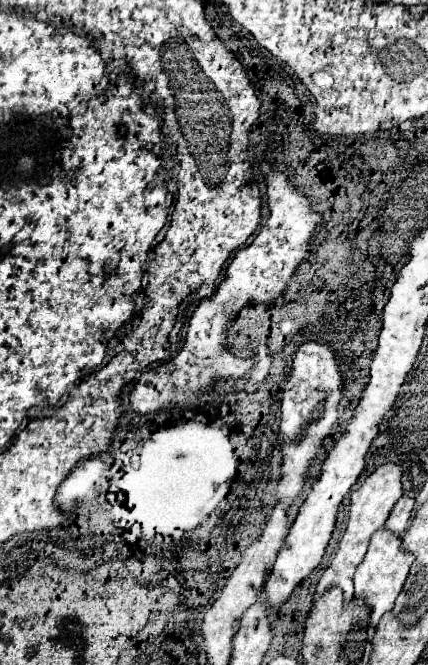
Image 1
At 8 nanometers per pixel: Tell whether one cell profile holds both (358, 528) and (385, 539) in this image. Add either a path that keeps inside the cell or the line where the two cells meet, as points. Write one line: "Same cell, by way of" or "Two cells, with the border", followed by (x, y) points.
Two cells, with the border (355, 598), (354, 575), (357, 566), (365, 559), (371, 536), (381, 526), (385, 525)

